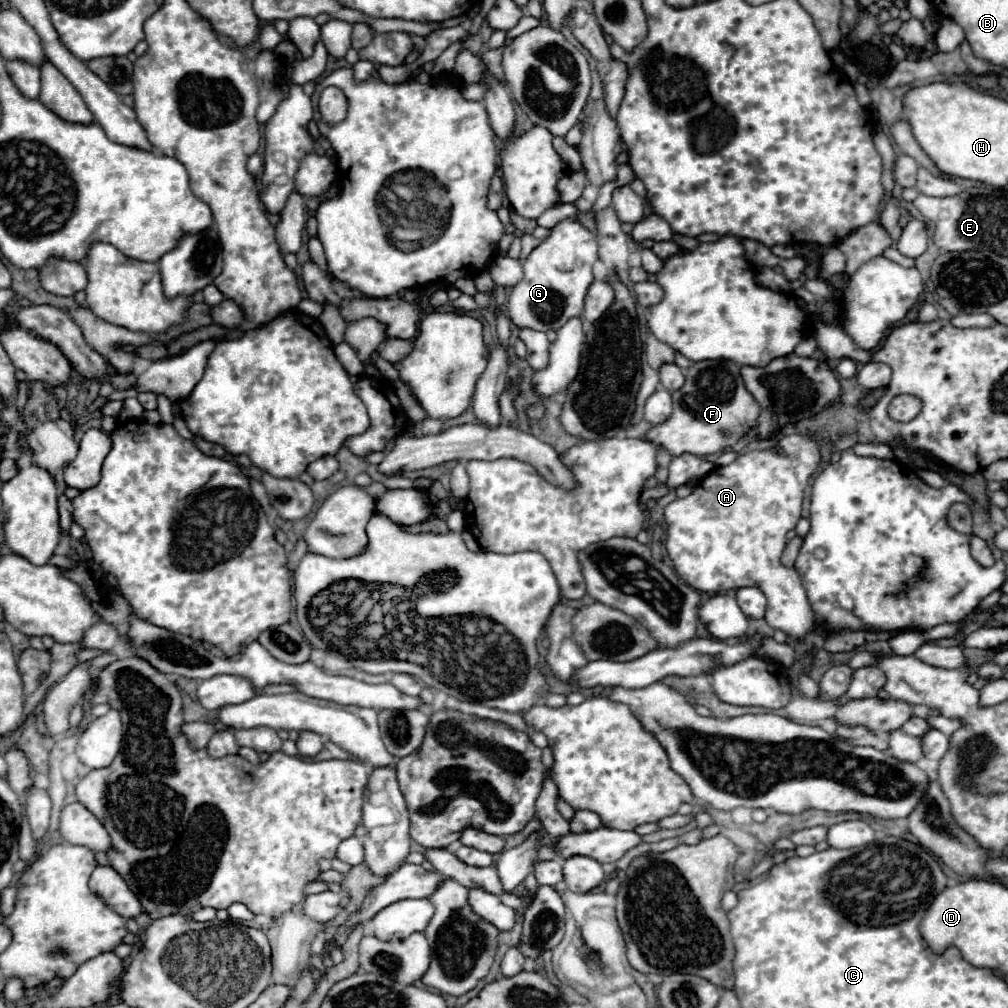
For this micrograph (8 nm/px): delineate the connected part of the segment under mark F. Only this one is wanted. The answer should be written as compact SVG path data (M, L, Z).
M702 360L694 362L686 372L686 384L672 394L674 412L664 422L654 426L646 438L654 444L664 446L672 456L684 452L696 456L718 454L728 446L734 446L744 438L760 416L760 406L752 394L744 388L740 378L740 366L730 360Z

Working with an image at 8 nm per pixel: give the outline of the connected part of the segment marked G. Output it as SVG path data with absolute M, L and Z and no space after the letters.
M566 218L560 224L556 224L550 232L550 236L536 246L530 256L524 260L524 278L512 288L510 298L508 298L508 312L510 312L510 320L522 328L528 326L532 330L540 330L540 332L548 332L548 330L560 330L570 318L582 316L582 308L584 308L584 296L588 292L588 286L592 284L594 276L592 276L592 266L598 260L598 244L596 244L596 236L582 228L576 220Z

